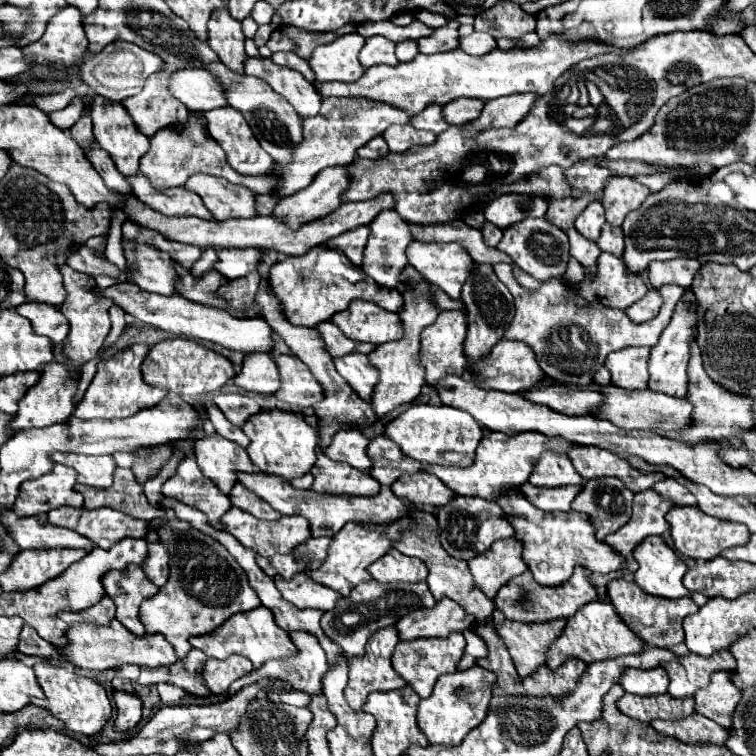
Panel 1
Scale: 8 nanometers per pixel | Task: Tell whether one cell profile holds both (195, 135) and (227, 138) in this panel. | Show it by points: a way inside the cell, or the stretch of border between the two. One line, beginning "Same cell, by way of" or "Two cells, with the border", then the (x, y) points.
Two cells, with the border (203, 116), (204, 120), (206, 120), (206, 132), (223, 148), (223, 151), (226, 153), (227, 163), (237, 173), (248, 176), (261, 176), (269, 173)

